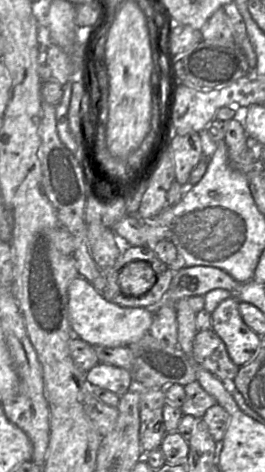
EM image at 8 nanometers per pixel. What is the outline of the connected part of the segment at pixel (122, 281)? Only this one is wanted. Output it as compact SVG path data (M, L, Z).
M134 260L123 266L118 275L118 284L126 296L140 297L155 284L157 276L151 264L144 260Z

